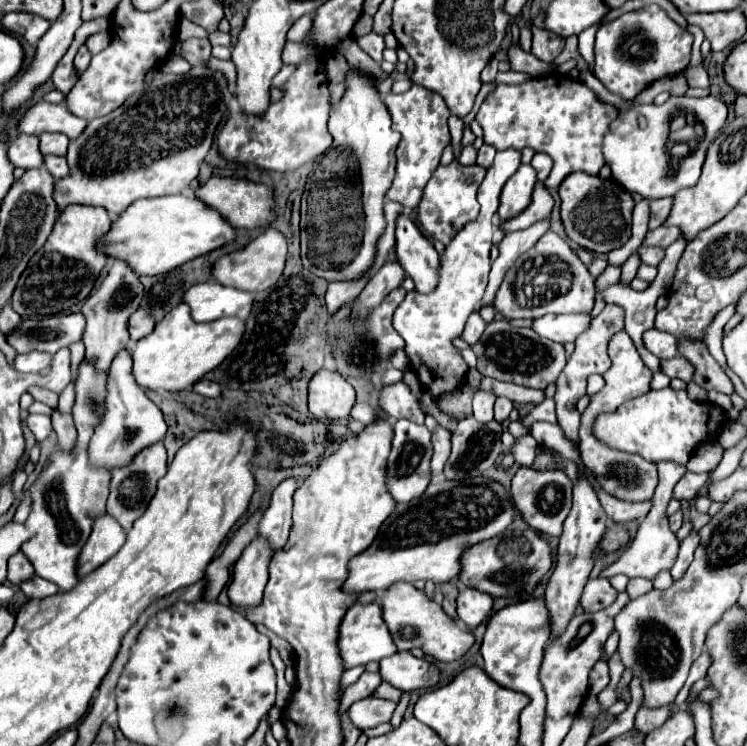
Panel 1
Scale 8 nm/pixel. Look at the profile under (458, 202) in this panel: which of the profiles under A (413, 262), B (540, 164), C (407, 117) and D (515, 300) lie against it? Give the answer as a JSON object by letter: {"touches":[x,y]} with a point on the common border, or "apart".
{"A":{"touches":[422,230]},"B":"apart","C":{"touches":[425,184]},"D":"apart"}

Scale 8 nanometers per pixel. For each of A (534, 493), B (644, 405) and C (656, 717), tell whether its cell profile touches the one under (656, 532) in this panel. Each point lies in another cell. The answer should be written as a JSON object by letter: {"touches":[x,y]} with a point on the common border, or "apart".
{"A":"apart","B":{"touches":[672,460]},"C":"apart"}

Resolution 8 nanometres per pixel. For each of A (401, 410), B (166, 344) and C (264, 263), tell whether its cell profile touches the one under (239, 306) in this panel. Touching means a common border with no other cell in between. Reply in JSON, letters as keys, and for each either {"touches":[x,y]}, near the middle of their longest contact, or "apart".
{"A":"apart","B":{"touches":[209,321]},"C":{"touches":[233,287]}}

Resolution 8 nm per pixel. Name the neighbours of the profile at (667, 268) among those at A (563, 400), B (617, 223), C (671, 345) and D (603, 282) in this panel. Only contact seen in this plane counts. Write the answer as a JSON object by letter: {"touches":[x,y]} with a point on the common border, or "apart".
{"A":{"touches":[624,312]},"B":"apart","C":{"touches":[646,347]},"D":{"touches":[608,287]}}

